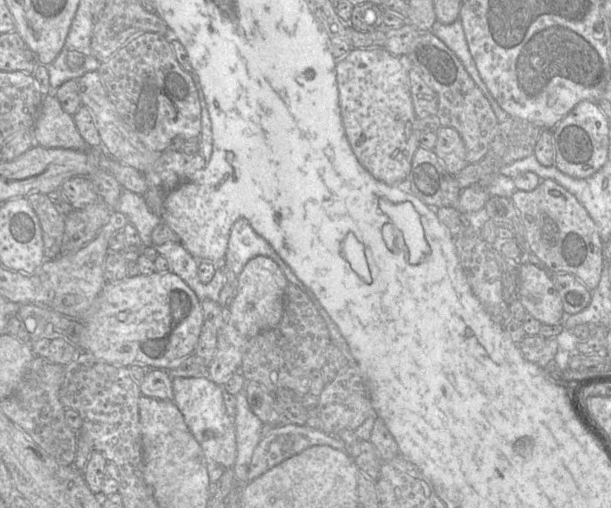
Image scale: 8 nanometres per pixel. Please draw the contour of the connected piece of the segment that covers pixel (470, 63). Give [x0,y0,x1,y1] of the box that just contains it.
[430,18,510,123]

